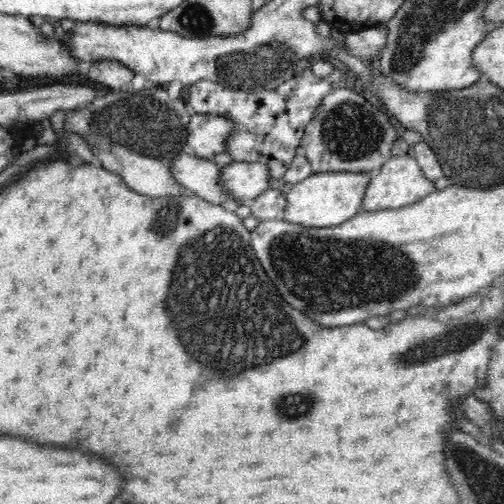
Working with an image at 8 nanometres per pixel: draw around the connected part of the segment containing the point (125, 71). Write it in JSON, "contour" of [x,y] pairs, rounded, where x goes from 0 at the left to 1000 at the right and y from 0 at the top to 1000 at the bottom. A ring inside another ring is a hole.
{"contour":[[[216,115],[187,119],[175,143],[179,163],[202,167],[210,181],[234,181],[250,171],[266,149],[246,127]]]}

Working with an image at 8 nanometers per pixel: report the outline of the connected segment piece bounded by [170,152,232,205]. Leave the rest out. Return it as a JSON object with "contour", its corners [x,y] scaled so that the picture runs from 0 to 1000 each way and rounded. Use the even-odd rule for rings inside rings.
{"contour":[[[357,302],[337,325],[337,347],[411,401],[438,407],[460,397],[437,371],[437,331],[423,315]]]}

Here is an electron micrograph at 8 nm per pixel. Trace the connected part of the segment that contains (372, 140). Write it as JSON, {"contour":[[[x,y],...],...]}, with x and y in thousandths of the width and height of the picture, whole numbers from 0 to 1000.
{"contour":[[[688,173],[669,175],[651,187],[643,206],[625,218],[623,234],[611,244],[597,282],[619,341],[744,343],[762,321],[774,317],[778,282],[794,274],[774,244],[774,232],[718,194],[716,175],[702,181]]]}

